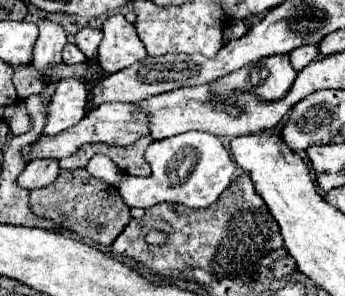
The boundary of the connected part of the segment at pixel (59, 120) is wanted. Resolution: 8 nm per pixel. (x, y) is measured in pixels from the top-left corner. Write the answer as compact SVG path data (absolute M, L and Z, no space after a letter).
M64 78L54 94L54 102L50 102L50 118L44 132L48 136L56 136L66 128L78 124L86 114L86 100L86 84L78 78Z

